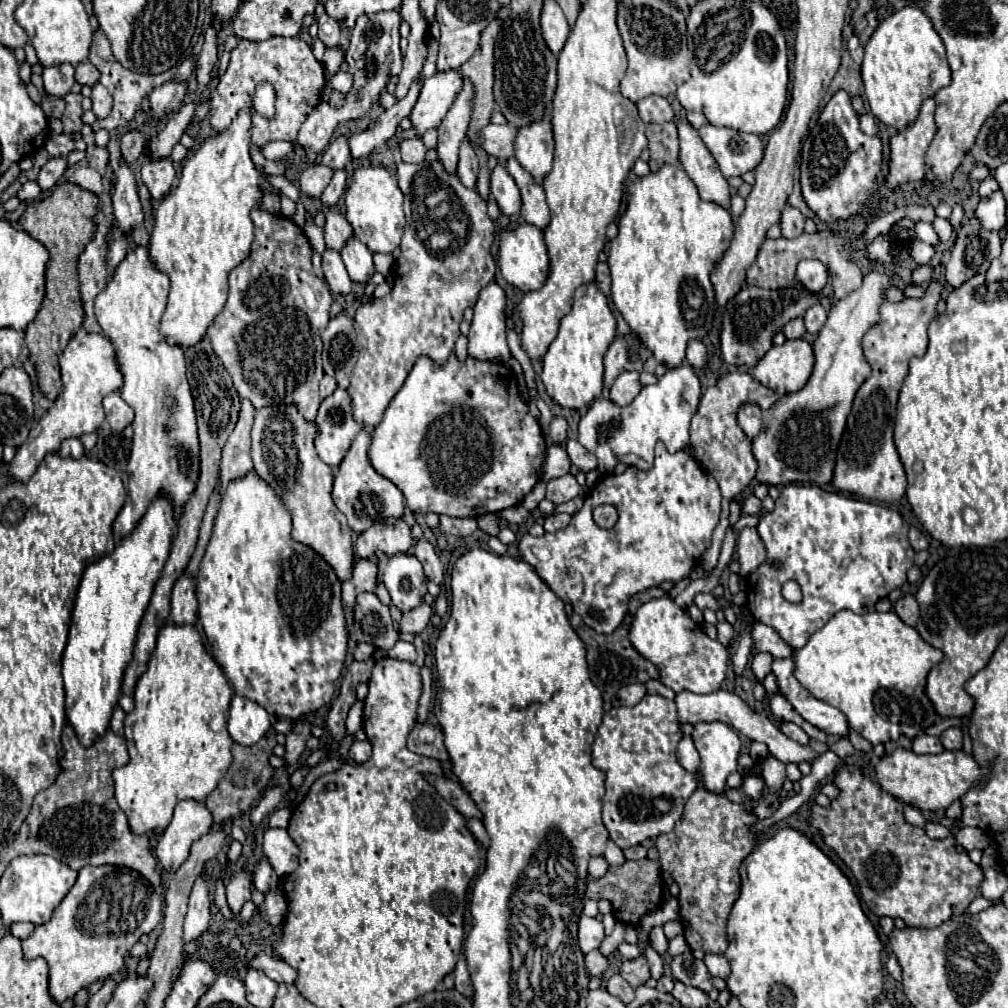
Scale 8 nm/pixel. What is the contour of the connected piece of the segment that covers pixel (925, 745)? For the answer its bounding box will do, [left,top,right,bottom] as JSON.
[912,734,944,754]

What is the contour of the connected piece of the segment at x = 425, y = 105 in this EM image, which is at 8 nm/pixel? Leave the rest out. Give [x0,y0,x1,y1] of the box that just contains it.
[410,70,462,134]

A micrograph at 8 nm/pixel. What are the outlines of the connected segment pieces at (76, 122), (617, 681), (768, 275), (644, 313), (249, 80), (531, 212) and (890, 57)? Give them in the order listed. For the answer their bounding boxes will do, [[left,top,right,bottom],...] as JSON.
[[62,94,82,134],[574,614,660,704],[746,230,862,298],[608,164,734,368],[210,36,326,148],[506,158,550,230],[862,6,952,130]]

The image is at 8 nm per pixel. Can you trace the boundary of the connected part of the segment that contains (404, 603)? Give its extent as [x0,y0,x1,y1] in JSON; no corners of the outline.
[382,554,428,612]

